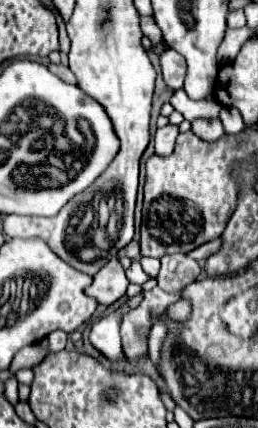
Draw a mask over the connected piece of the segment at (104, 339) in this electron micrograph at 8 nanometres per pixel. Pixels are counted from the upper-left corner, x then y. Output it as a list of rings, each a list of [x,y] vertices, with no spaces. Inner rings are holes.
[[[139,293],[135,297],[129,297],[111,315],[107,315],[105,319],[93,323],[93,329],[91,329],[91,335],[89,335],[89,341],[93,343],[93,347],[97,347],[109,359],[123,357],[123,347],[121,347],[121,337],[119,337],[119,325],[121,325],[123,315],[127,315],[131,309],[135,309],[141,301],[143,301],[143,293]]]

